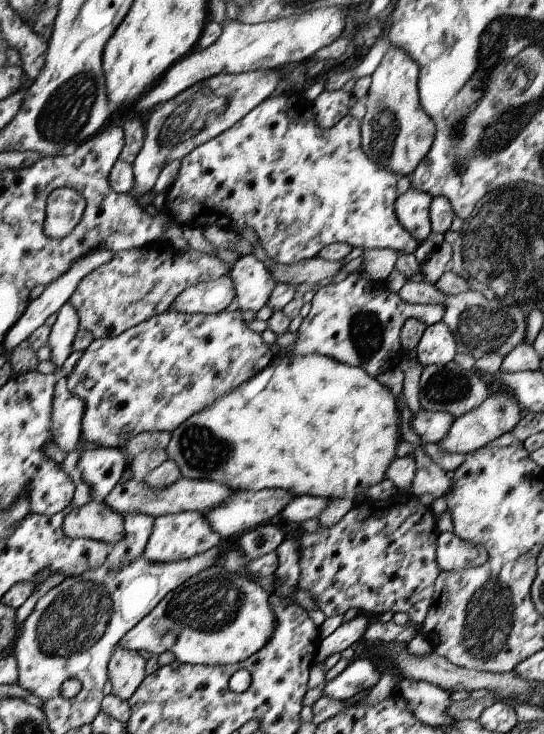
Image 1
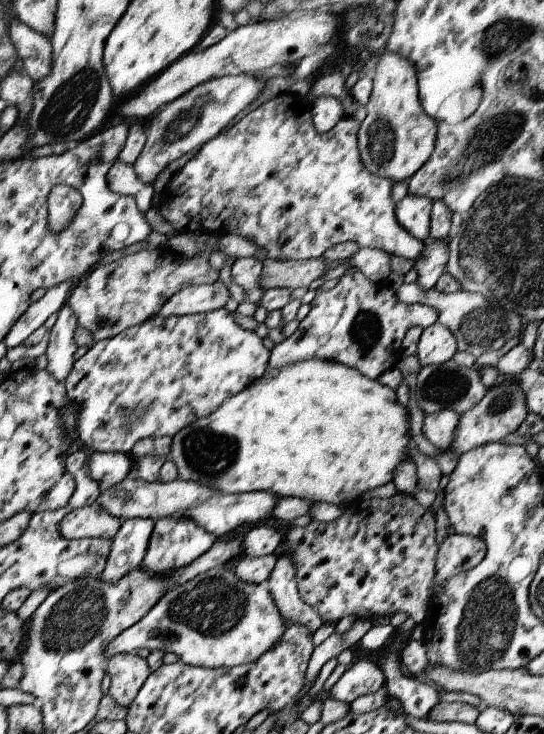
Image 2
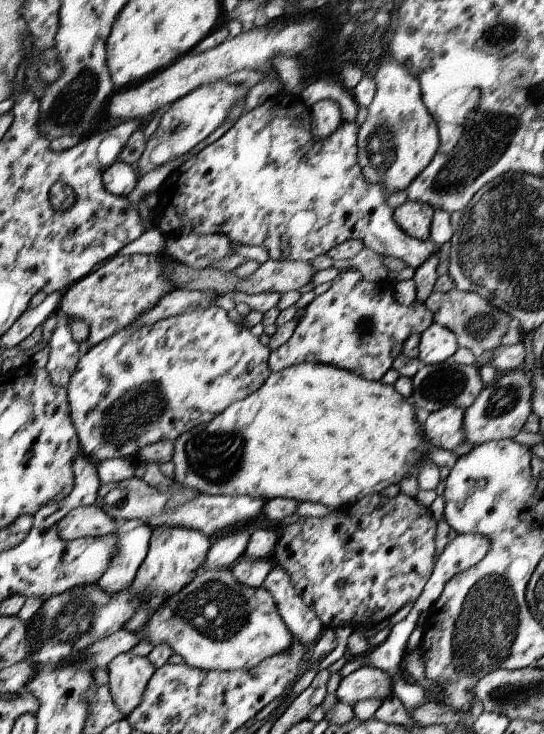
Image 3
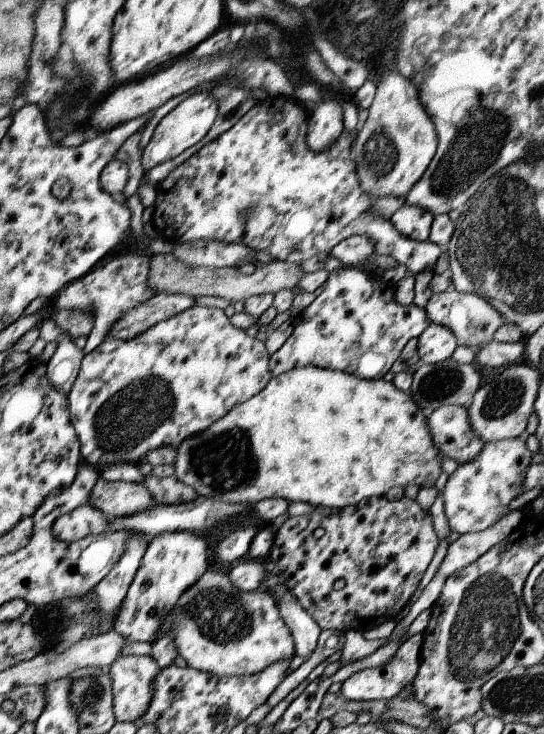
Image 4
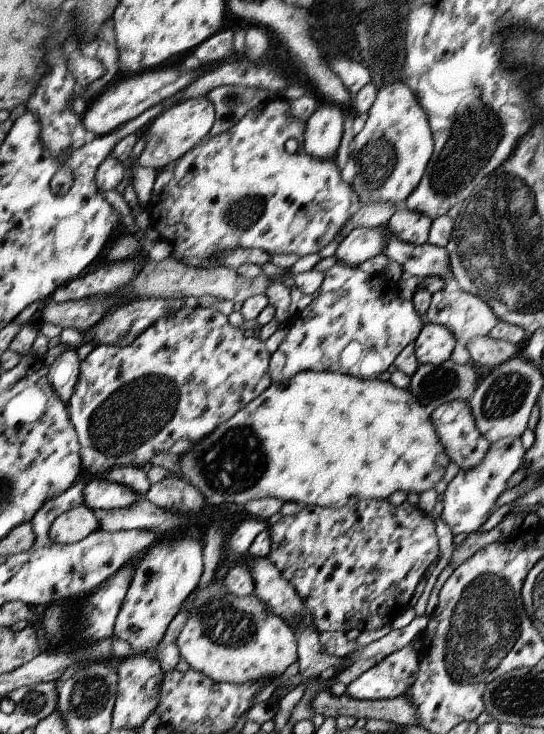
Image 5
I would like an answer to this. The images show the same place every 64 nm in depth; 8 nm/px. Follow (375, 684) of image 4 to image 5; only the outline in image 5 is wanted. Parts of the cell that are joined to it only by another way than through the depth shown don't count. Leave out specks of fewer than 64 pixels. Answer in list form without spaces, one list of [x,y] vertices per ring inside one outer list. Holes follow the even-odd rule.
[[[410,642],[358,676],[348,684],[345,694],[361,700],[394,699],[408,694],[418,672],[419,651],[416,644]]]

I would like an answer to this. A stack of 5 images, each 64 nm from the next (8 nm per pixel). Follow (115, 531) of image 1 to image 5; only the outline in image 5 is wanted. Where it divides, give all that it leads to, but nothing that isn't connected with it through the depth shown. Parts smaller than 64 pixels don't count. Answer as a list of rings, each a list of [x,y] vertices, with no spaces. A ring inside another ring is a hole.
[[[83,503],[64,512],[53,523],[49,536],[56,543],[78,543],[98,531],[100,526],[99,514]]]

